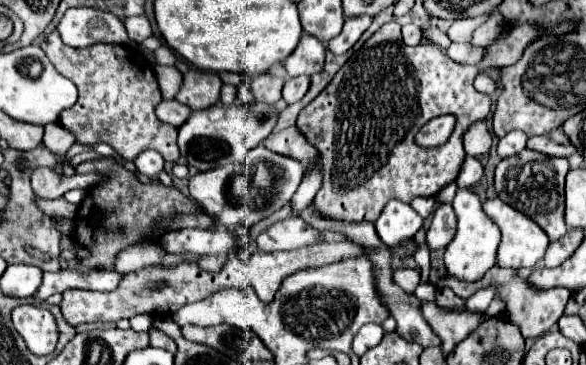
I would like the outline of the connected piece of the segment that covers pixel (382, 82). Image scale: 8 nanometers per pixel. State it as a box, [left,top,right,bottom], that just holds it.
[298,21,546,221]

